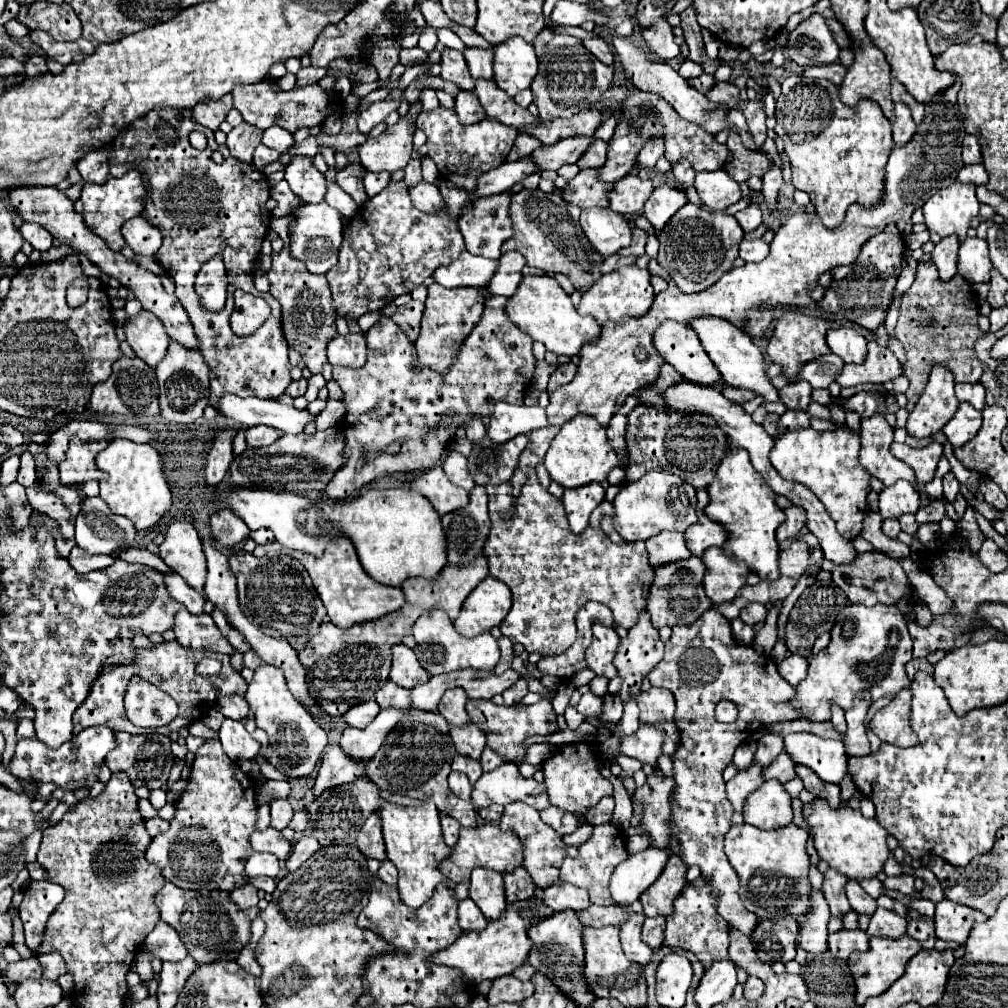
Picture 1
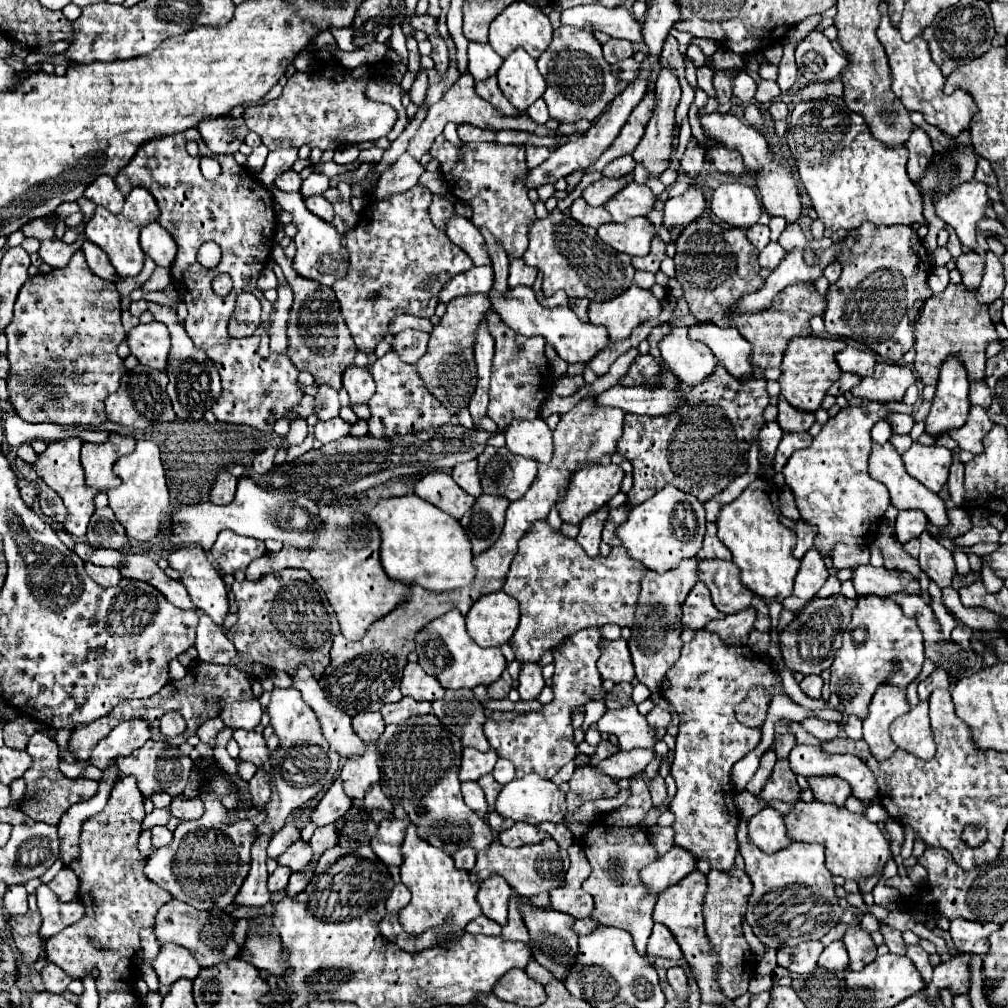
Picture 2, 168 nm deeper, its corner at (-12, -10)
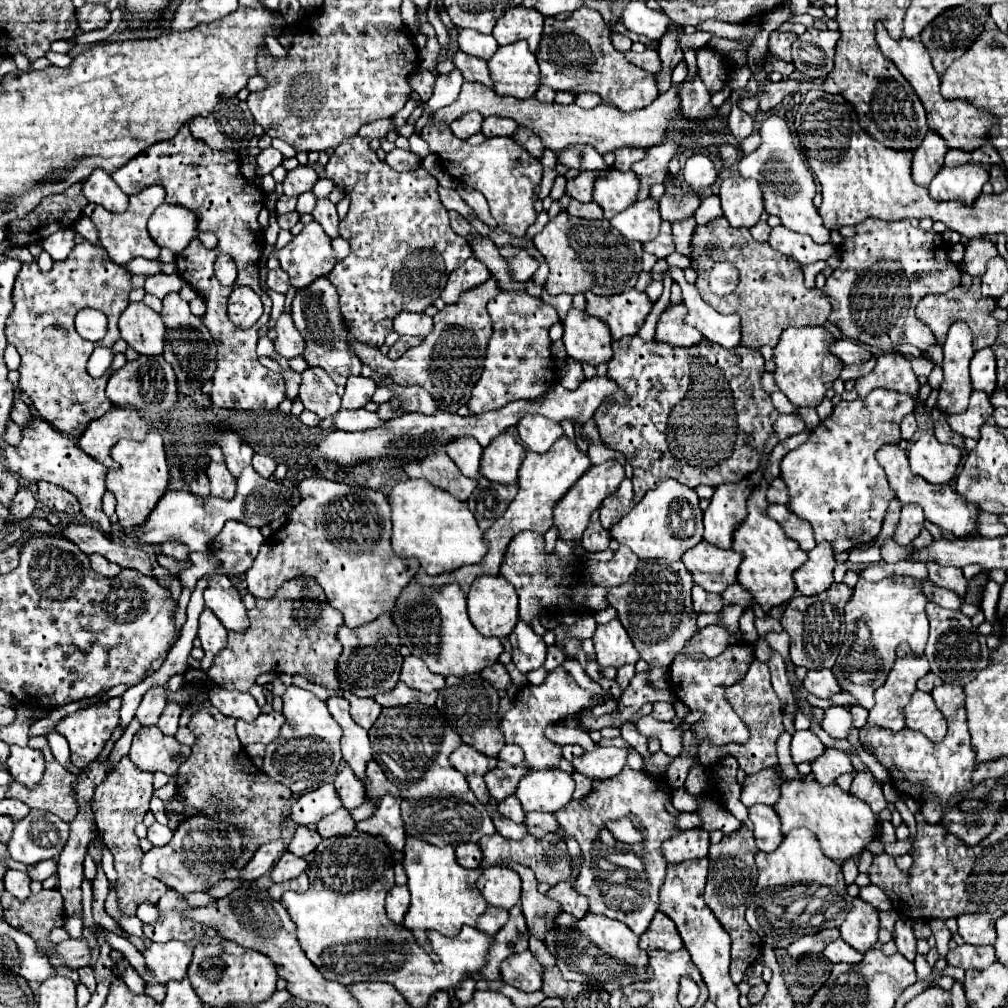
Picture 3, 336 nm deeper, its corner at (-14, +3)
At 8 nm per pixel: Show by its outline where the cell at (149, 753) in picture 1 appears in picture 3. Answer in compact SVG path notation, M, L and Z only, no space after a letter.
M157 726L141 728L131 744L129 758L147 772L165 772L169 778L177 776L183 760L187 760L191 748L179 744L173 736L165 736Z

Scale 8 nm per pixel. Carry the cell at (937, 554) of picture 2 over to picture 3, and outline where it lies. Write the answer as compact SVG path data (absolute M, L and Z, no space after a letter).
M927 562L927 570L929 570L929 580L941 588L949 588L953 592L957 592L959 596L965 596L967 590L967 580L961 572L961 568L957 566L939 566L937 562Z

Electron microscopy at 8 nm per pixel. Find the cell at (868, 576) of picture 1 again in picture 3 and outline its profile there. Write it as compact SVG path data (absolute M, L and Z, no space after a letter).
M929 602L927 616L931 624L931 634L925 648L925 656L931 662L931 670L947 684L965 686L975 678L979 670L989 664L989 648L985 644L985 636L981 636L979 630L971 626L971 620L963 616L961 610L945 610L941 606L935 606L935 602Z

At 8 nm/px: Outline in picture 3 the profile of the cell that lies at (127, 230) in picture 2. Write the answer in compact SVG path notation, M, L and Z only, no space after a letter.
M147 186L141 192L129 196L129 208L125 212L121 212L121 214L109 212L103 206L97 206L93 210L91 220L99 230L103 248L107 250L109 258L115 264L127 264L131 258L137 258L137 256L147 258L147 260L157 260L159 258L159 246L151 240L151 236L147 232L147 220L153 214L153 210L163 204L163 198L165 198L163 186Z

